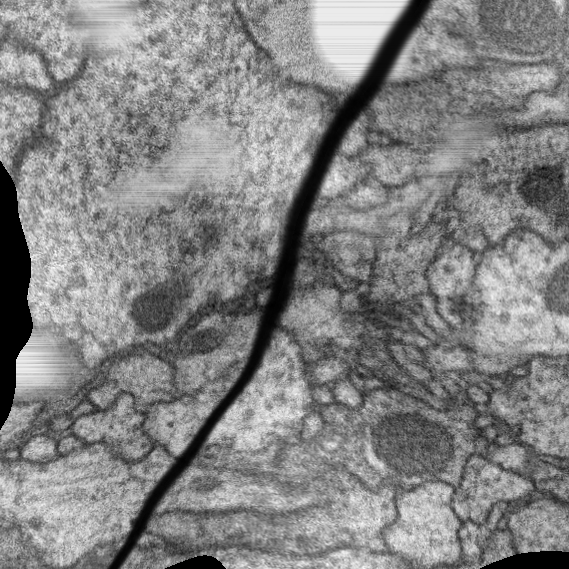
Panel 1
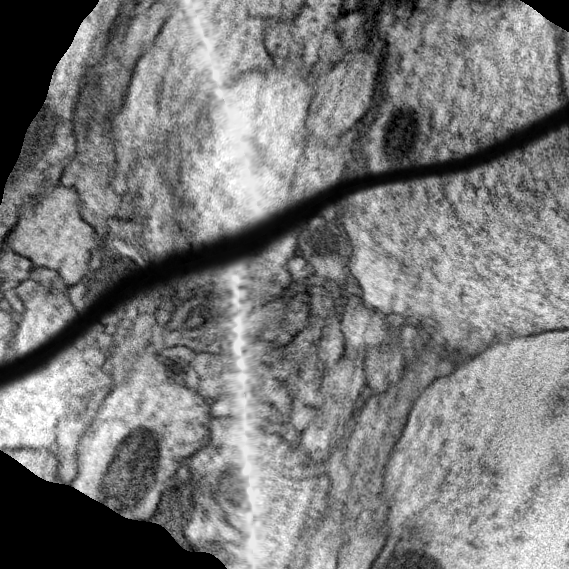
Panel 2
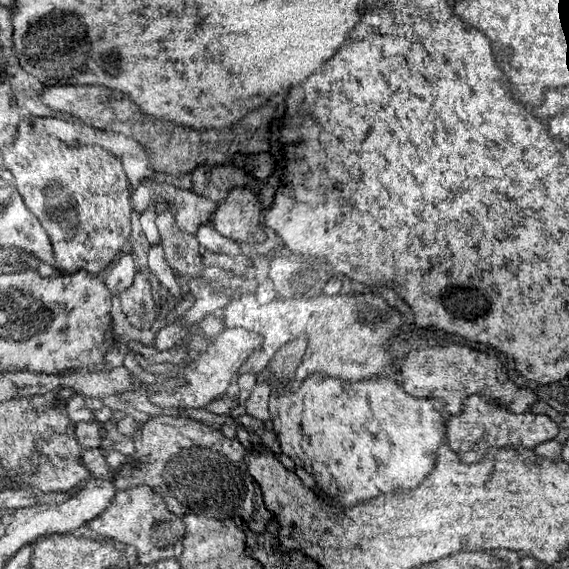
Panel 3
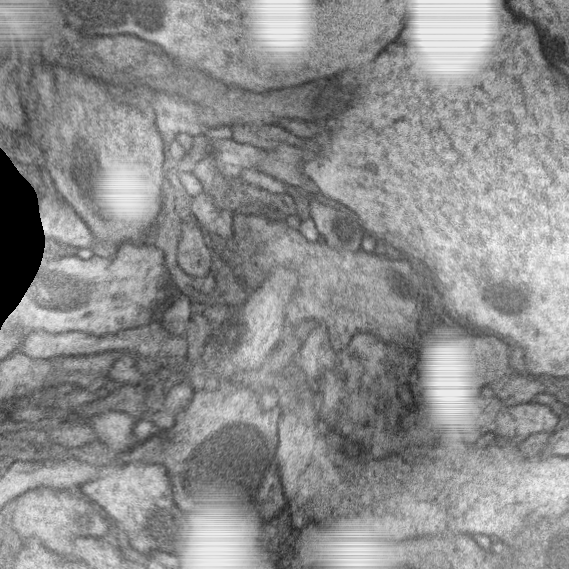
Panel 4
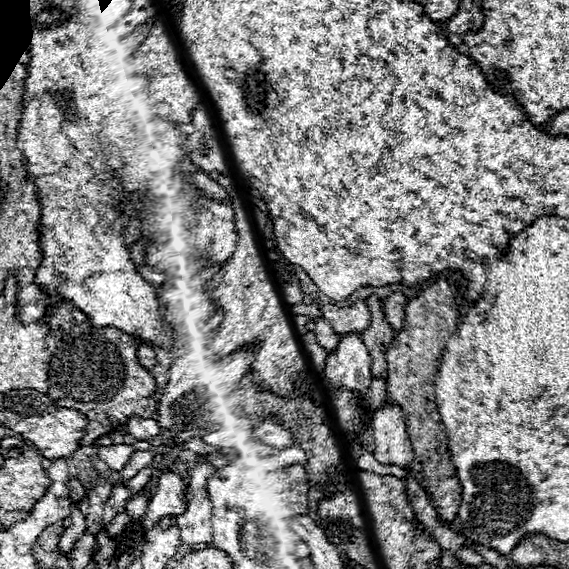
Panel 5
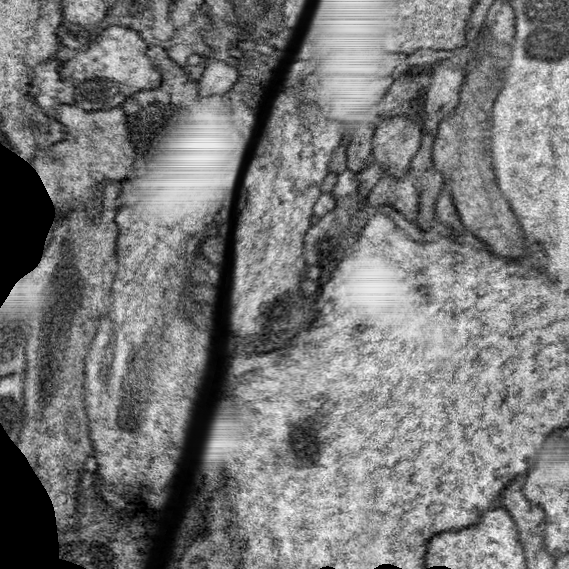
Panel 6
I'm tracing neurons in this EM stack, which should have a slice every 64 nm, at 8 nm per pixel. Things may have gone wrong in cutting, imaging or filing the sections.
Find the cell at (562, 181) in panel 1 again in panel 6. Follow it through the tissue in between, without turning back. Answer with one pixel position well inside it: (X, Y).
(429, 0)

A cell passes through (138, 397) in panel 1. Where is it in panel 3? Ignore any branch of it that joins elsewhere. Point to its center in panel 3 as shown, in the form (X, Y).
(448, 374)

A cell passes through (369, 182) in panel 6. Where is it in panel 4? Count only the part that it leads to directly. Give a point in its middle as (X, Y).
(260, 179)

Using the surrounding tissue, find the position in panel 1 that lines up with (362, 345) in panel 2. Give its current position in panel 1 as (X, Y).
(338, 166)

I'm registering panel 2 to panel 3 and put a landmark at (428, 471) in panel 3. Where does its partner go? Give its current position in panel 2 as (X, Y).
(245, 79)

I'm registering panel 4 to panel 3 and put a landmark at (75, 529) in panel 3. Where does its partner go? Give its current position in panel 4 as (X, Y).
(66, 489)

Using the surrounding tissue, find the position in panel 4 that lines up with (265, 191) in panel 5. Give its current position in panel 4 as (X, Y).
(430, 269)

